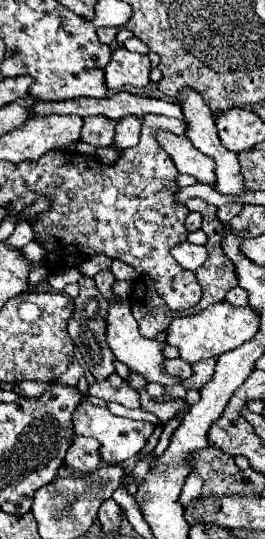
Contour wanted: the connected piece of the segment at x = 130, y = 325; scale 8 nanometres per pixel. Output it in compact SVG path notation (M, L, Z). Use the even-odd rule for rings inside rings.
M110 298L108 300L108 316L106 316L106 342L112 348L114 356L124 362L132 372L142 374L148 382L160 382L166 386L166 392L162 398L158 398L160 402L172 400L172 398L186 398L186 390L180 386L180 380L176 378L168 378L162 372L162 364L164 364L164 356L162 356L162 346L156 340L148 340L138 332L138 322L132 316L132 308L128 306L128 300L116 300Z

